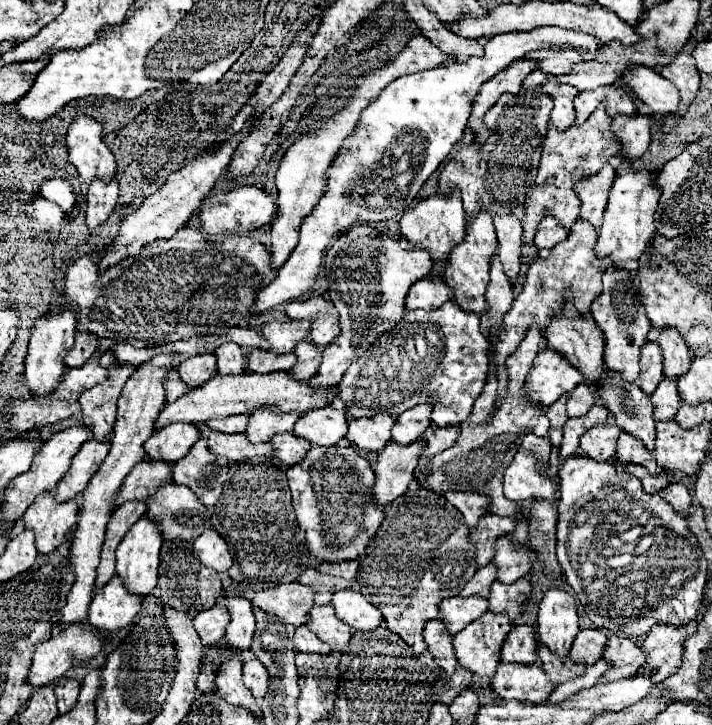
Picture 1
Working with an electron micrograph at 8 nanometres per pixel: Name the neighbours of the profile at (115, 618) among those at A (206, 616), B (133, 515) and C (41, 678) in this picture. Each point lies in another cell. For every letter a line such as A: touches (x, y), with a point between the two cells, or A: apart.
A: apart
B: touches (105, 583)
C: touches (93, 628)

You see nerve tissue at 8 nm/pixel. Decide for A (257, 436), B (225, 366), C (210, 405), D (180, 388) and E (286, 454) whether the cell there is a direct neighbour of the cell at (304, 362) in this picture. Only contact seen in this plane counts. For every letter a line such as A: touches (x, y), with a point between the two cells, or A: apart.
A: apart
B: apart
C: touches (296, 379)
D: apart
E: apart

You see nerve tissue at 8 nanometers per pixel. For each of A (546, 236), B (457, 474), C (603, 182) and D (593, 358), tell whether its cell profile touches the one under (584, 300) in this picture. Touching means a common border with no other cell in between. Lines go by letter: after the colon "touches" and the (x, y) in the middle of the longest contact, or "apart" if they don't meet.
A: touches (559, 241)
B: touches (507, 369)
C: touches (588, 223)
D: touches (560, 312)

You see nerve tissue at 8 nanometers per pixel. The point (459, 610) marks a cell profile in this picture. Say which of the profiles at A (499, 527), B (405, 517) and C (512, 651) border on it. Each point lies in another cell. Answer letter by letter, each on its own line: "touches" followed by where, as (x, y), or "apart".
A: apart
B: touches (445, 599)
C: apart

